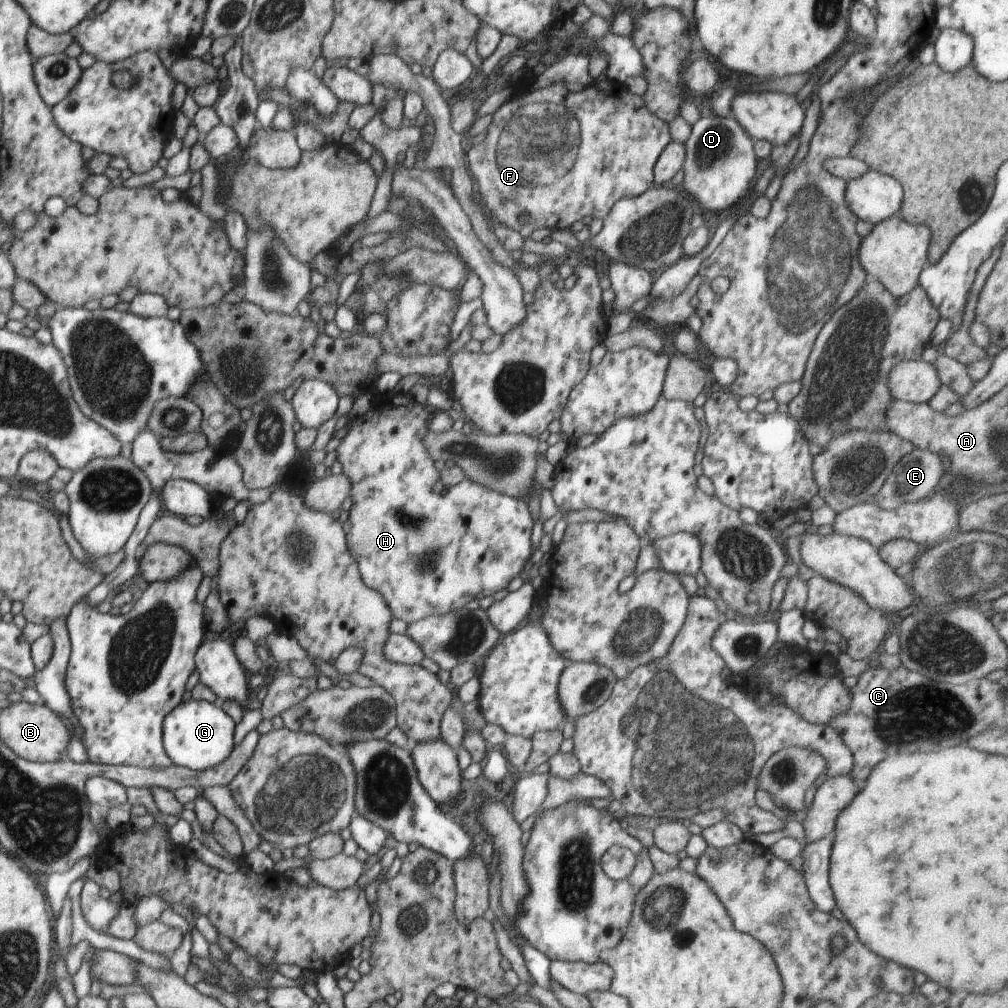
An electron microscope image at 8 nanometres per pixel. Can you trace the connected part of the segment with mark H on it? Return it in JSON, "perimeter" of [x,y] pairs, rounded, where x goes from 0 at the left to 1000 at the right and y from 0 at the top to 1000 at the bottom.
{"perimeter":[[[403,389],[377,391],[377,395],[368,396],[367,405],[363,411],[355,413],[348,419],[349,425],[333,446],[335,448],[334,456],[339,461],[339,469],[350,480],[348,492],[351,500],[346,507],[345,516],[340,520],[346,548],[353,556],[359,576],[363,581],[373,585],[382,594],[391,614],[399,615],[405,619],[417,616],[426,610],[442,611],[451,604],[458,604],[470,594],[476,596],[483,591],[489,591],[496,585],[500,585],[511,572],[521,570],[524,567],[526,554],[528,554],[530,548],[527,533],[531,518],[522,496],[506,493],[483,484],[465,473],[452,481],[442,482],[440,480],[432,464],[431,456],[428,455],[419,439],[419,435],[425,428],[424,417],[426,412],[421,404]]]}

